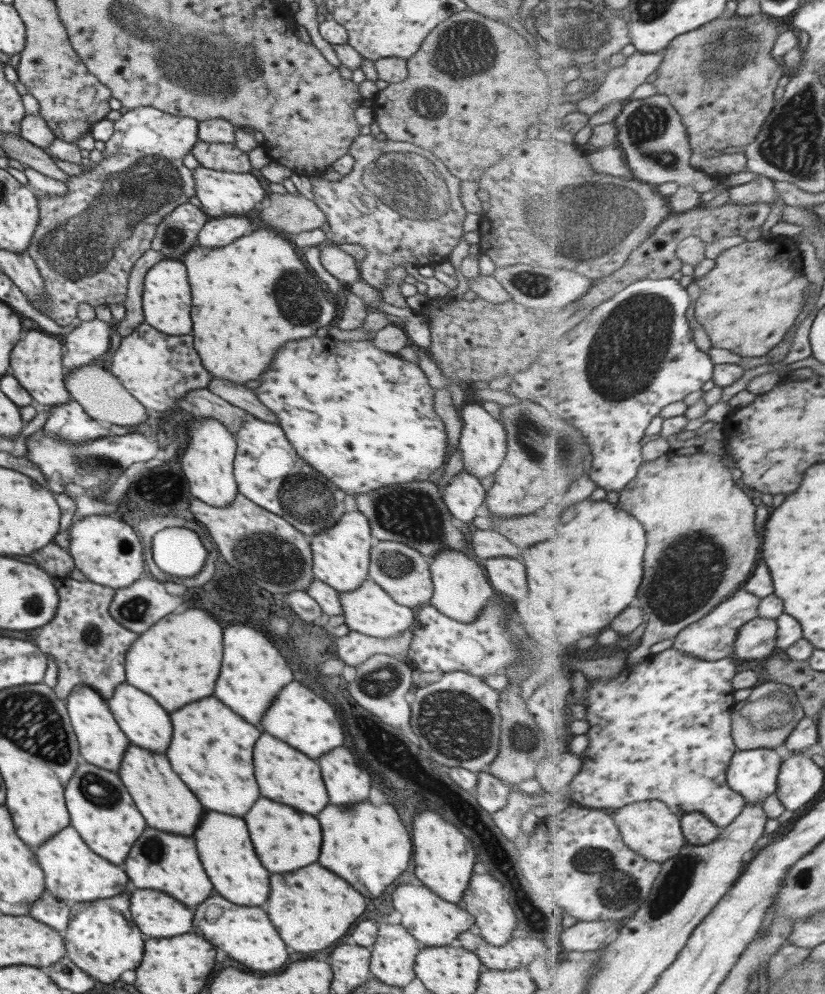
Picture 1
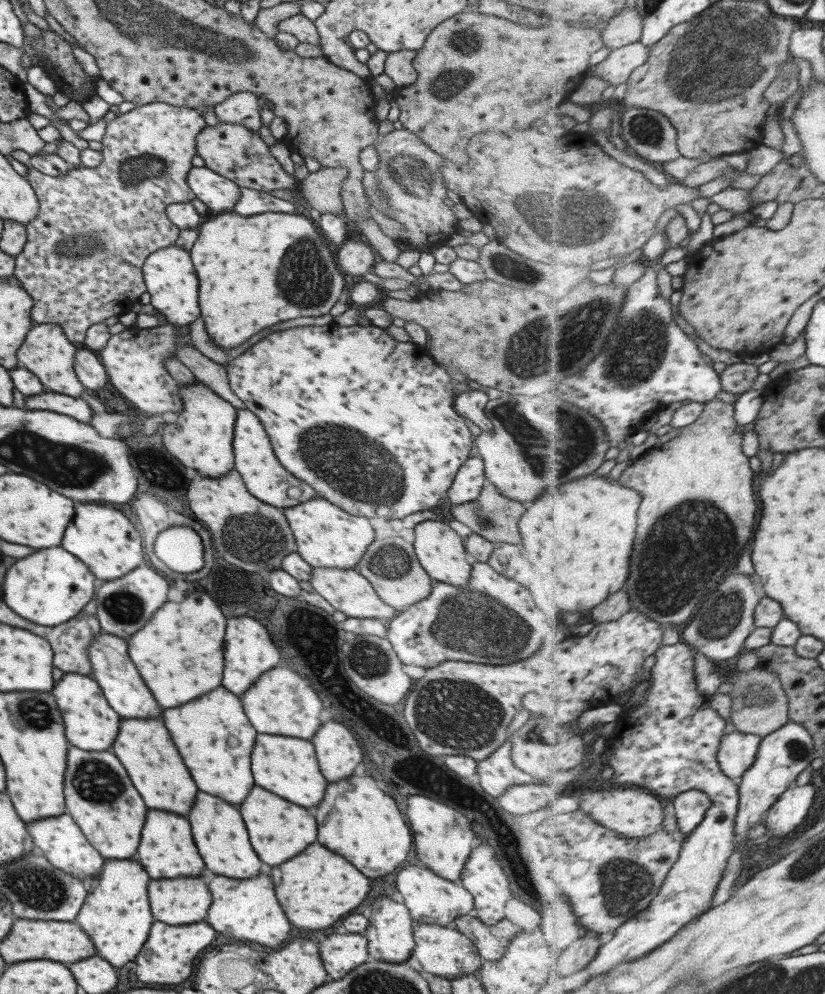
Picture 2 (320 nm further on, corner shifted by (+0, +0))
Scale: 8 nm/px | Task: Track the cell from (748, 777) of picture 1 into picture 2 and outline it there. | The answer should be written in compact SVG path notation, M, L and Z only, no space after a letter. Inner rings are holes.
M736 728L724 734L718 752L722 771L727 776L741 778L756 762L762 740L761 735L739 732Z

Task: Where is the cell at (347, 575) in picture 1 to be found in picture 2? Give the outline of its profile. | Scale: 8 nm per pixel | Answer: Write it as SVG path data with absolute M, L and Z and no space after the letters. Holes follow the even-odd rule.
M309 499L282 509L295 541L296 553L312 568L355 568L373 541L369 519L353 516L325 499Z

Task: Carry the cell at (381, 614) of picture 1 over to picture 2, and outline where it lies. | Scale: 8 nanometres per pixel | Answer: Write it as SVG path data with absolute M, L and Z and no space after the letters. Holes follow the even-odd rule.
M312 568L308 581L314 592L322 596L334 610L343 612L348 618L375 618L387 622L397 614L394 608L386 605L376 595L369 581L356 568Z

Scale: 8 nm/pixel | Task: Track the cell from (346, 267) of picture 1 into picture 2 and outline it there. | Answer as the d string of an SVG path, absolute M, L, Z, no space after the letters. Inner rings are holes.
M364 239L345 240L335 248L335 260L339 270L359 279L362 274L371 270L378 257L374 249Z

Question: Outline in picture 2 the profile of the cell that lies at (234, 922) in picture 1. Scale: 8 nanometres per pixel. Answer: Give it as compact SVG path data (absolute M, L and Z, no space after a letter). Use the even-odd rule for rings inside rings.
M265 872L253 878L233 879L225 876L213 876L209 880L209 892L213 896L213 904L204 916L205 922L211 924L223 936L243 938L245 942L257 942L267 948L277 948L287 940L291 930L285 914L281 912L277 898L273 896L273 884Z

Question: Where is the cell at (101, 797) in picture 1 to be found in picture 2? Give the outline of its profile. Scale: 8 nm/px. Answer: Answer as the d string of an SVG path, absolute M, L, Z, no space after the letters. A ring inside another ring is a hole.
M69 746L66 752L65 813L79 826L83 837L106 860L133 858L139 842L139 832L145 820L145 804L131 786L123 765L109 750L87 752Z

